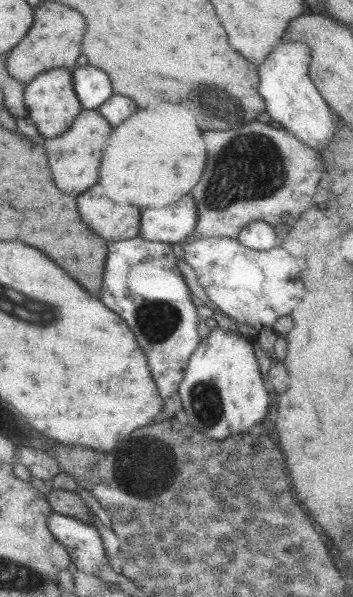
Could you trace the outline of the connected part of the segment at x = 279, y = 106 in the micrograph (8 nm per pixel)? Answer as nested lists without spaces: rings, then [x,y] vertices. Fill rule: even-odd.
[[[279,41],[266,59],[258,66],[257,92],[264,102],[264,112],[278,121],[298,141],[310,149],[324,149],[335,137],[336,118],[318,93],[307,74],[309,49],[301,41]]]

